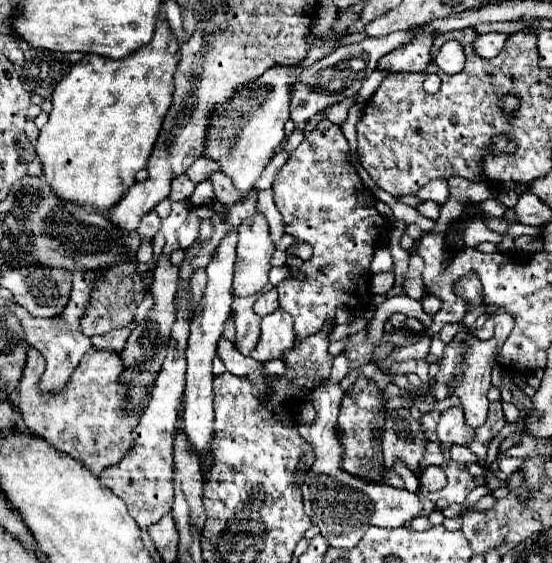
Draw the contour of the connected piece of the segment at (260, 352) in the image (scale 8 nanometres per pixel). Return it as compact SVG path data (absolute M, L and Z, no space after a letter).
M275 309L273 313L265 315L261 319L261 337L251 351L251 357L255 361L267 361L281 357L283 351L293 347L295 341L295 331L293 331L293 321L289 313L283 313L283 309Z

